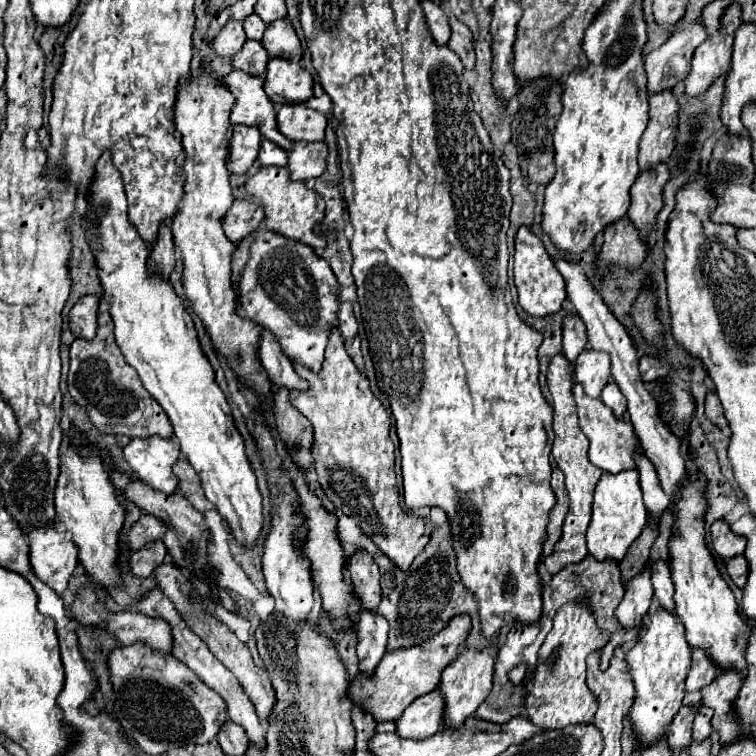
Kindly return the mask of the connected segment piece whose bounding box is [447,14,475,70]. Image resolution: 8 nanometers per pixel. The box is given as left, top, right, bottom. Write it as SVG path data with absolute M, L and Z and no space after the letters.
M453 14L449 16L449 24L451 24L453 34L451 34L451 40L449 40L447 46L461 58L465 68L473 70L475 68L475 50L473 50L473 34L471 34L471 30L463 22L459 22Z

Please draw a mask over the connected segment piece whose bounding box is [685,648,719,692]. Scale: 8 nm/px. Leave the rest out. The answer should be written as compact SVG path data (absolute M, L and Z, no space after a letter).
M693 650L693 668L685 680L687 684L687 692L695 692L701 690L703 686L707 686L715 676L717 676L717 668L715 664L711 664L711 658L707 656L707 652L703 650Z

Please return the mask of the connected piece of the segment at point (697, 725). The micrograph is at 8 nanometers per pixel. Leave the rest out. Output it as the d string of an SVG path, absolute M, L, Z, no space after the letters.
M701 706L699 710L697 710L697 714L695 714L695 722L693 722L693 740L695 742L701 742L701 740L705 740L705 738L709 738L709 734L711 734L711 716L713 716L713 712L711 712L711 708L707 708L707 706Z

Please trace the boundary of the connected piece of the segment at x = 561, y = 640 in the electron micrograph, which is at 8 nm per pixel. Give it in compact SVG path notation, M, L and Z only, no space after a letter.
M565 604L557 612L553 628L539 648L537 670L525 698L527 718L531 718L533 724L539 724L539 728L565 728L569 724L589 724L593 720L595 700L585 682L585 658L589 652L603 647L609 636L610 633L597 628L595 616L587 604Z

